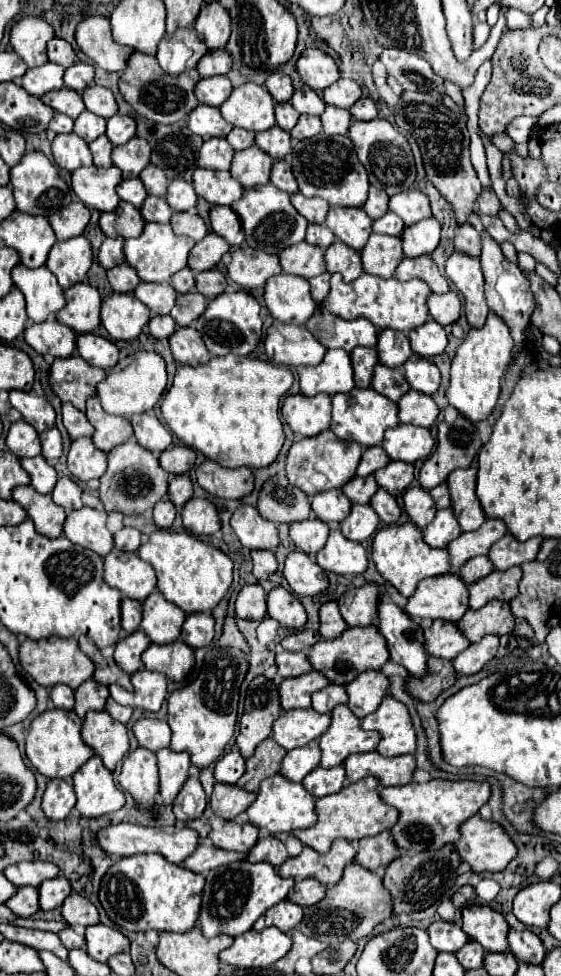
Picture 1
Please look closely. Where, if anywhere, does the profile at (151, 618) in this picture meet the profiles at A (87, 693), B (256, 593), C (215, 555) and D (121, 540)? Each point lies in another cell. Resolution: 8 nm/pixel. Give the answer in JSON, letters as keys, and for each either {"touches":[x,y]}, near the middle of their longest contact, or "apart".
{"A":"apart","B":"apart","C":{"touches":[170,601]},"D":"apart"}

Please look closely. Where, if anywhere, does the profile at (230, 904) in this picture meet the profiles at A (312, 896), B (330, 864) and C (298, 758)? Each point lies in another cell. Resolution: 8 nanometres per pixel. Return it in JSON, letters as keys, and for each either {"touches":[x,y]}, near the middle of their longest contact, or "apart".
{"A":{"touches":[291,888]},"B":{"touches":[285,875]},"C":"apart"}

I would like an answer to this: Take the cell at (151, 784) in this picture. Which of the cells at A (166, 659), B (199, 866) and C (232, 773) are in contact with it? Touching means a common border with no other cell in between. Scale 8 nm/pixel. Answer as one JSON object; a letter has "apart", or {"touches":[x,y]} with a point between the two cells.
{"A":"apart","B":"apart","C":"apart"}

